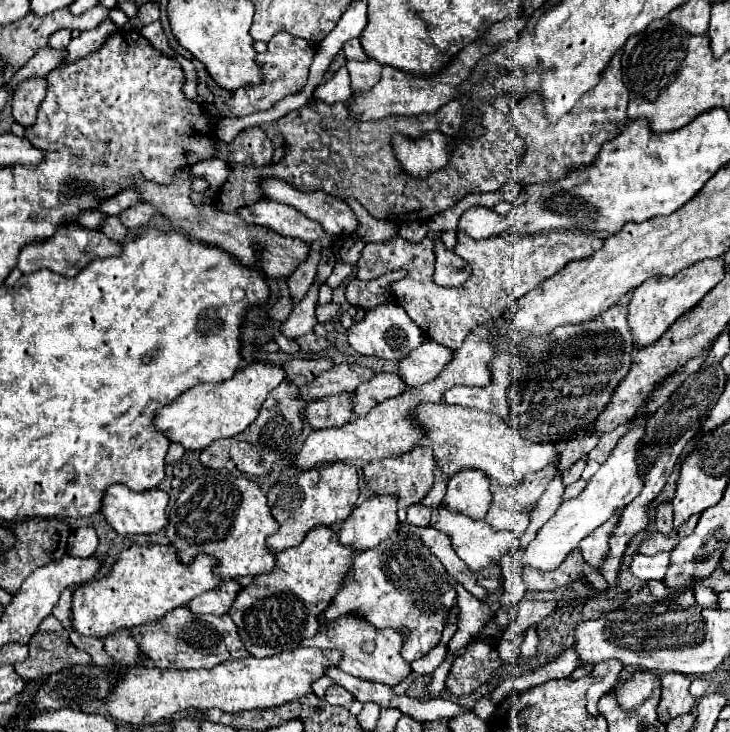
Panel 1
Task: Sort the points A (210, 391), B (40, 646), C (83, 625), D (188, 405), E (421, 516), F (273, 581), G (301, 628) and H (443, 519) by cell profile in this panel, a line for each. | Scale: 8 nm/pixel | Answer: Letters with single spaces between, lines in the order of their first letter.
A D
B
C
E
F G
H

